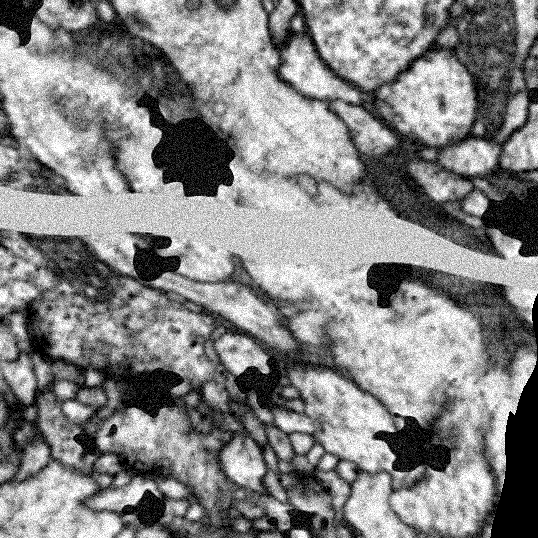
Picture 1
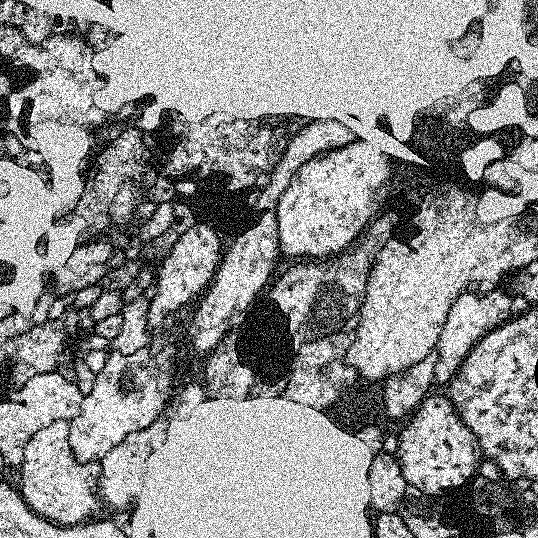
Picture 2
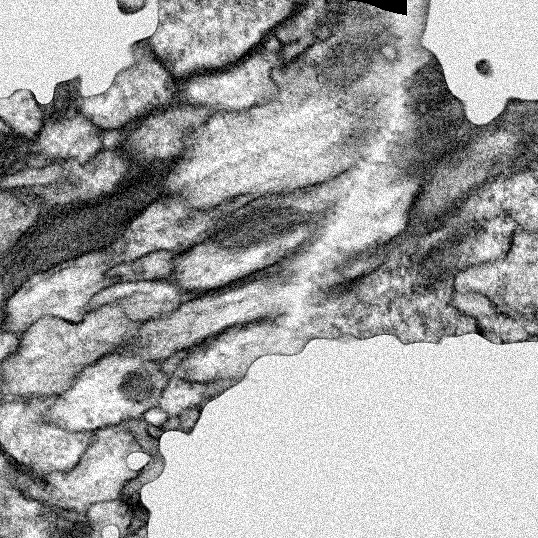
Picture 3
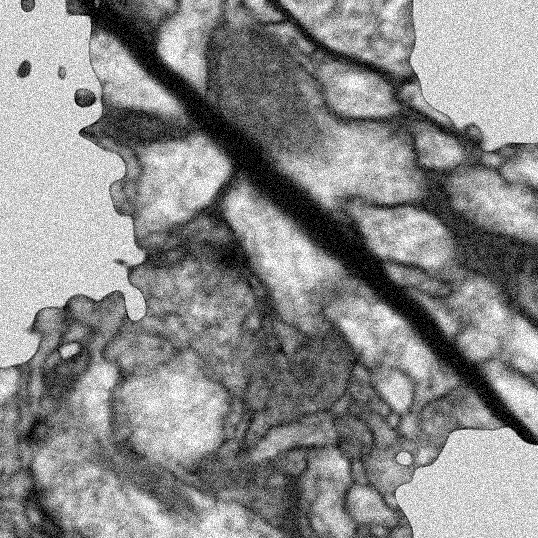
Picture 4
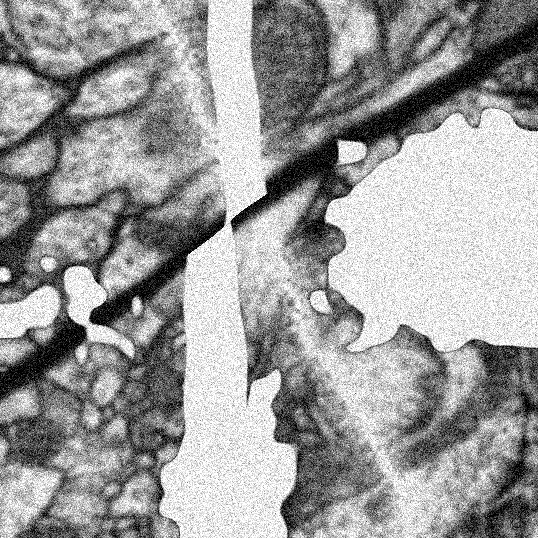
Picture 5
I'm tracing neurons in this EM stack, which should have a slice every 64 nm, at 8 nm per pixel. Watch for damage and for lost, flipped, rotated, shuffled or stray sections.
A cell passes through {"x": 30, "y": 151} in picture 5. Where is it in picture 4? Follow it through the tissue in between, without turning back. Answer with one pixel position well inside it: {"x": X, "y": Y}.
{"x": 437, "y": 151}

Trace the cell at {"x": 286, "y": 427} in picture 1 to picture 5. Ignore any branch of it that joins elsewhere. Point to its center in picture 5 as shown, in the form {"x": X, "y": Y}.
{"x": 106, "y": 388}

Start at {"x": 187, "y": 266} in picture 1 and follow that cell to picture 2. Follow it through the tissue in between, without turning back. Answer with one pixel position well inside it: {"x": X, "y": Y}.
{"x": 327, "y": 203}

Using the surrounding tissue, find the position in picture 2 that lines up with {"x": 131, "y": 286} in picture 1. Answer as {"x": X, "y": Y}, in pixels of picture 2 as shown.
{"x": 271, "y": 146}

